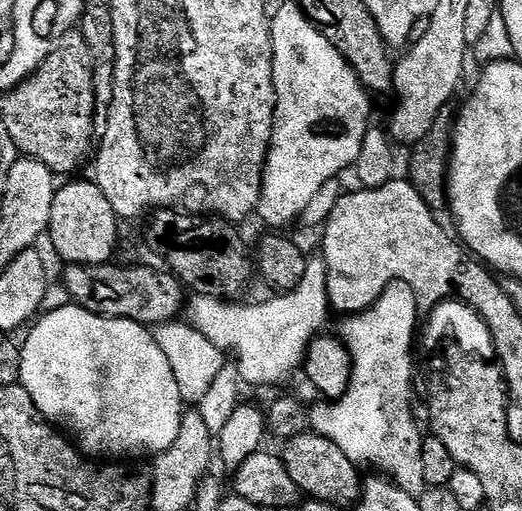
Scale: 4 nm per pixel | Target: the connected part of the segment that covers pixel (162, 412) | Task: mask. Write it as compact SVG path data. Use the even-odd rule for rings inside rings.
M70 305L45 311L28 331L25 343L23 339L20 344L20 386L31 393L31 401L35 401L45 422L65 433L73 431L72 438L82 456L93 461L109 461L112 455L150 451L150 456L156 457L175 445L183 414L179 385L175 381L175 373L171 373L171 365L163 349L155 345L152 330L144 323L108 319L106 315L96 315L82 307Z

